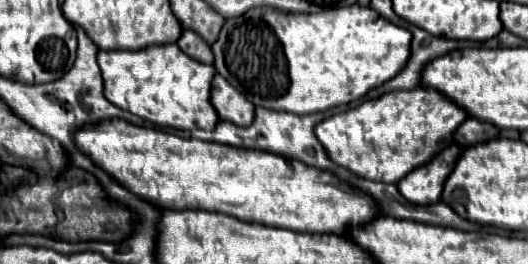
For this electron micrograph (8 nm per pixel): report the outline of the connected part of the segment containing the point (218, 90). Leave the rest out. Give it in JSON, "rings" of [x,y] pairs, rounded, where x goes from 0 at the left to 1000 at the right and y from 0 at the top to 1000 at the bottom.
{"rings":[[[413,280],[402,303],[398,379],[420,455],[443,462],[451,477],[470,477],[481,447],[481,394],[473,394],[447,333],[439,333]]]}

